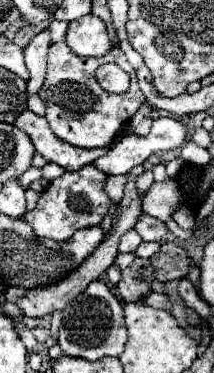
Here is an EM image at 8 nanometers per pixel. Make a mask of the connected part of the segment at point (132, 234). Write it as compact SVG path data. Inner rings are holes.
M135 229L127 231L123 237L121 237L121 243L119 243L119 253L135 253L135 249L141 245L141 237L137 235Z

